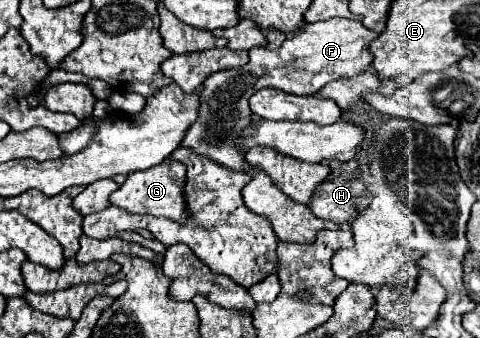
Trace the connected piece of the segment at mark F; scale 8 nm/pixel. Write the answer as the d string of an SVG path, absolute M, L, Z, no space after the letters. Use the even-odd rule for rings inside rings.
M331 18L331 20L323 20L323 22L315 22L315 24L305 24L305 28L301 28L301 32L297 32L297 36L289 36L277 50L269 50L269 48L249 50L249 62L245 66L215 72L203 82L203 92L199 96L199 116L189 126L189 132L185 134L181 146L197 152L199 156L205 156L205 158L217 162L229 170L245 172L245 162L247 162L245 152L237 152L237 144L233 144L233 140L237 140L237 136L241 136L241 132L251 124L253 112L249 108L249 96L261 88L267 88L267 86L281 88L281 90L297 96L301 96L301 94L307 96L307 94L319 92L327 82L333 82L341 76L357 76L371 68L373 54L369 52L369 44L375 36L377 34L373 30L367 30L361 22L347 20L347 18Z

